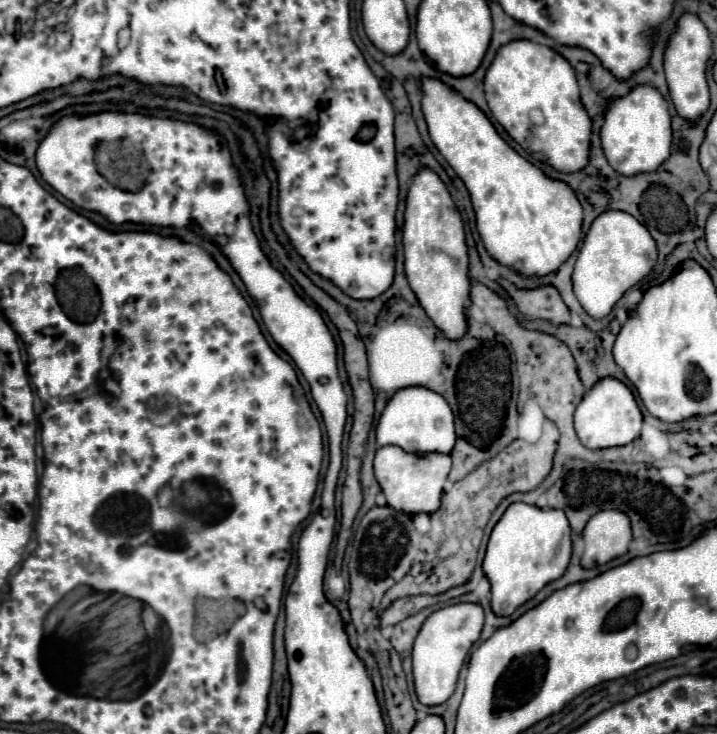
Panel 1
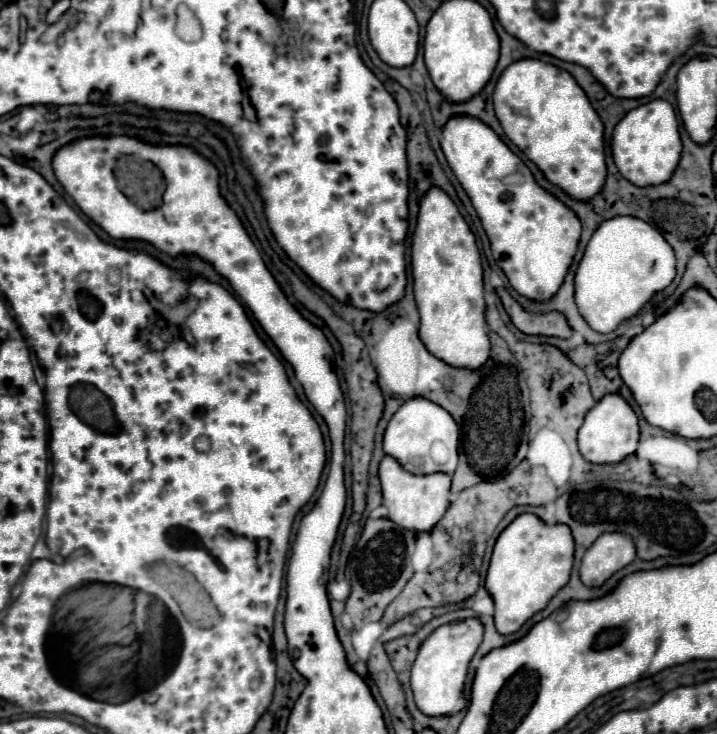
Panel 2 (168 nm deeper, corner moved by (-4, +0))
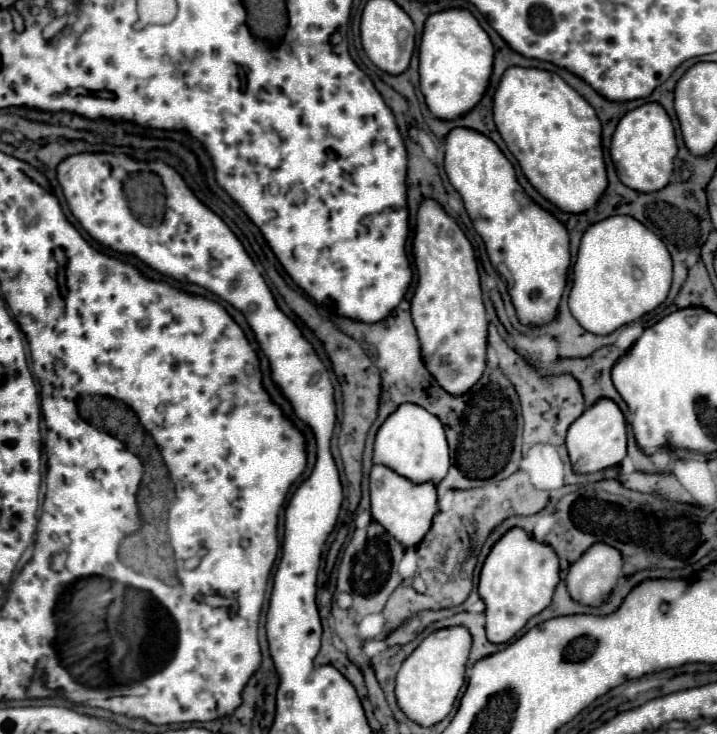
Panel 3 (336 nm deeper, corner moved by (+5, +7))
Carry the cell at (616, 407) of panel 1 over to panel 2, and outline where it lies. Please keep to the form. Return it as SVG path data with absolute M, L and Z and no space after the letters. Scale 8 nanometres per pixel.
M620 395L604 397L604 401L598 401L586 413L582 427L578 429L578 449L588 463L614 465L614 463L620 463L622 459L636 453L638 437L640 437L638 417L630 409L630 405Z

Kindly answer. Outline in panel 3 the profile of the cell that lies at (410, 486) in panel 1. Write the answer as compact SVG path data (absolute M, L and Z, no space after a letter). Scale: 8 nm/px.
M375 464L371 470L371 514L373 520L385 526L385 530L395 536L403 546L417 546L427 530L431 528L431 518L437 512L437 486L433 482L415 484L395 470Z

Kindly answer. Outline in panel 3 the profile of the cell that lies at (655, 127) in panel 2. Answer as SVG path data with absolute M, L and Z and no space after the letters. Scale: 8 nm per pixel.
M647 102L631 112L627 112L611 138L611 158L615 162L619 180L639 192L655 192L661 190L673 172L673 158L677 154L675 132L671 118L659 102Z

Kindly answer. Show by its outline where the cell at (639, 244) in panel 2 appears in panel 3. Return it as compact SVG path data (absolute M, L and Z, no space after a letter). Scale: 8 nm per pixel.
M615 216L589 226L581 238L573 266L569 308L575 320L593 334L611 334L619 326L657 308L669 294L671 256L661 238L655 238L643 222Z

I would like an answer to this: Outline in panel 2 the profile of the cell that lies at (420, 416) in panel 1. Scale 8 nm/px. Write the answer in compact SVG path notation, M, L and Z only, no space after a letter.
M416 397L406 401L390 419L384 431L384 453L394 457L402 469L414 475L428 473L448 473L456 471L458 463L458 429L452 421L452 415L440 405L432 405L432 401L424 401Z

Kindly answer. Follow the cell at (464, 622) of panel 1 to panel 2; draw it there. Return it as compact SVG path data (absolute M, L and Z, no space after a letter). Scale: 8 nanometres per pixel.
M468 619L438 627L428 637L428 641L424 641L410 675L410 689L414 693L414 703L424 715L428 717L454 715L466 707L464 681L468 675L468 665L478 645L482 643L482 635L484 635L482 623L476 619Z

